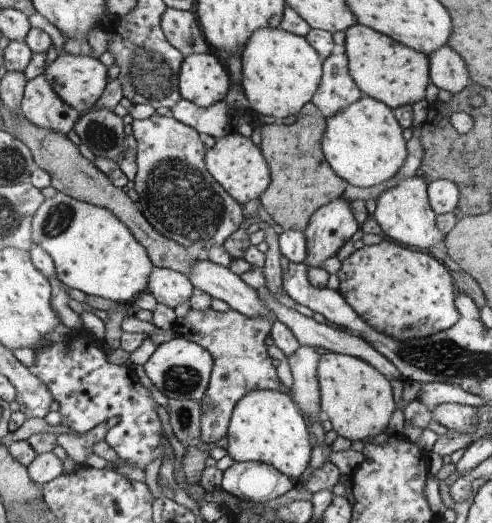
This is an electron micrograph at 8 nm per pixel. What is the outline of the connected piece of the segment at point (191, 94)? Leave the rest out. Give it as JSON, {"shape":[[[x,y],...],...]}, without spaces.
{"shape":[[[214,51],[191,54],[184,58],[180,70],[181,98],[209,107],[226,98],[232,81],[223,58]]]}

